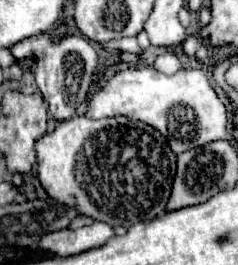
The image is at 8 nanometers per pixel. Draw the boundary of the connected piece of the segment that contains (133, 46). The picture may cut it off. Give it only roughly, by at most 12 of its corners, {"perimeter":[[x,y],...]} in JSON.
{"perimeter":[[136,37],[110,40],[102,47],[140,54]]}

